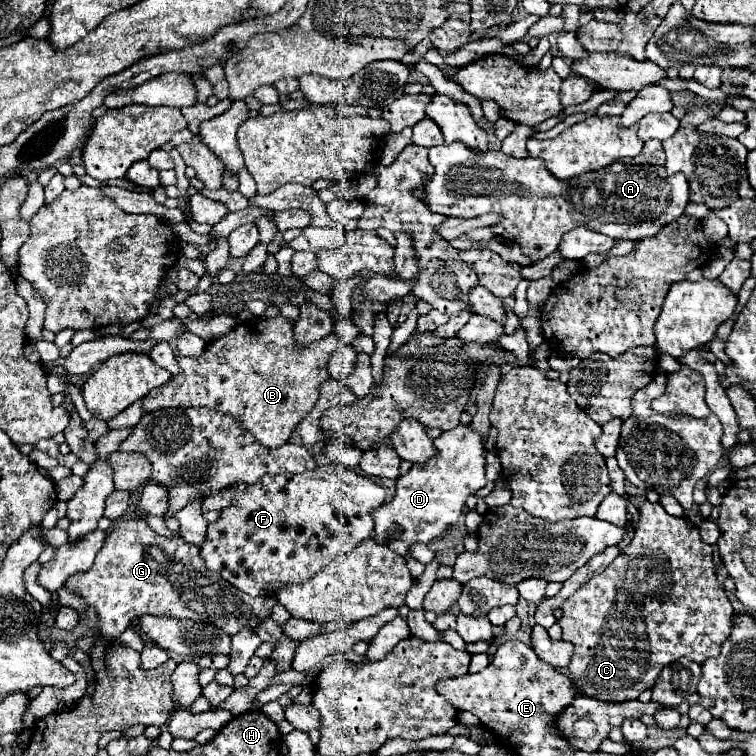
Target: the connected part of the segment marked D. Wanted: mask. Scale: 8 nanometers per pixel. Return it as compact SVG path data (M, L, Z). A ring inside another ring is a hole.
M459 424L459 428L447 430L439 438L435 438L433 444L437 448L437 454L425 464L413 464L407 474L399 476L395 498L373 512L373 538L381 544L387 544L403 558L409 556L411 544L429 544L433 538L441 536L449 528L449 524L457 522L465 508L467 496L475 494L487 484L483 434Z

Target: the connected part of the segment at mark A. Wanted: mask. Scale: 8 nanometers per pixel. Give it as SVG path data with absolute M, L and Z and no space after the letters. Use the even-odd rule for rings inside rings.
M453 142L449 146L439 144L429 148L429 162L433 164L435 174L423 186L425 190L423 202L431 212L443 214L449 218L463 218L463 220L497 212L501 214L501 220L495 226L491 226L491 232L509 242L517 242L521 252L529 256L533 262L553 254L557 250L557 244L561 242L561 236L577 226L585 226L595 232L607 232L607 234L611 232L611 236L617 240L641 240L647 236L655 236L663 226L667 226L671 220L683 214L691 196L687 178L681 172L667 176L665 166L653 166L653 164L637 166L637 164L615 162L597 172L587 172L571 180L559 180L549 174L549 170L545 168L545 162L539 158L519 160L503 152L491 152L491 150L473 152L463 142ZM565 182L587 182L587 188L565 184Z

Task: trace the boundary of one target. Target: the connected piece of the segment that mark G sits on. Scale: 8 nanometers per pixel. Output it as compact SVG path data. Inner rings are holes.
M119 520L107 540L105 548L97 554L93 566L87 572L79 572L75 576L69 576L65 584L71 592L79 592L91 608L95 608L99 618L99 632L105 638L117 638L137 616L143 616L145 612L153 612L155 616L173 616L173 618L189 618L195 622L207 622L217 628L223 628L229 636L237 634L241 628L255 630L257 624L271 616L271 608L277 604L273 596L253 598L221 576L217 572L205 568L205 562L199 554L199 548L193 544L187 544L183 538L165 538L155 534L145 520Z

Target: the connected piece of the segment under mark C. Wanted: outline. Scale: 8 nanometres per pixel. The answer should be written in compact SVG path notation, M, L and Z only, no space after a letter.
M643 502L639 506L637 530L635 530L635 538L631 540L631 544L603 572L593 576L575 594L571 594L563 602L561 610L563 610L563 616L557 620L557 624L563 630L563 640L567 640L575 646L575 654L573 654L573 660L569 664L569 672L573 674L573 682L577 684L579 694L589 696L589 698L597 698L597 700L601 700L601 696L597 692L643 692L643 690L653 688L661 668L665 668L665 664L673 662L673 658L685 656L685 658L689 658L697 664L703 664L707 658L719 656L721 644L725 642L725 636L729 636L729 624L733 624L733 606L731 606L729 598L725 596L725 590L721 588L721 584L717 580L717 572L715 572L715 566L713 566L713 548L709 544L701 542L699 530L695 526L689 526L687 520L683 520L683 518L669 516L659 502L657 504Z

